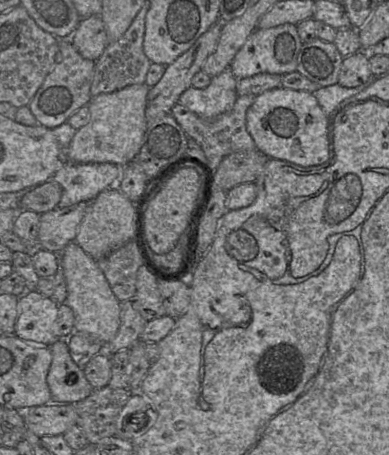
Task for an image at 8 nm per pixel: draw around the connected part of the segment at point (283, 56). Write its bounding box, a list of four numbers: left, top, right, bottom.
[229,24,302,79]

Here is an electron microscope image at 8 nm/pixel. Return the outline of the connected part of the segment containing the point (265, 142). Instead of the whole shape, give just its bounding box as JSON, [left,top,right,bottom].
[246,87,329,167]

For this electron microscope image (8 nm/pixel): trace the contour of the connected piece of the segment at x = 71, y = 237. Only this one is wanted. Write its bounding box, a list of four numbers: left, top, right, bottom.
[38,202,90,253]

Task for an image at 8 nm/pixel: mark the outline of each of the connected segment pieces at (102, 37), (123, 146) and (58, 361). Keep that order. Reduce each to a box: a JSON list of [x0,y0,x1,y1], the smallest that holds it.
[[70,14,108,61],[64,83,149,167],[46,339,94,403]]

